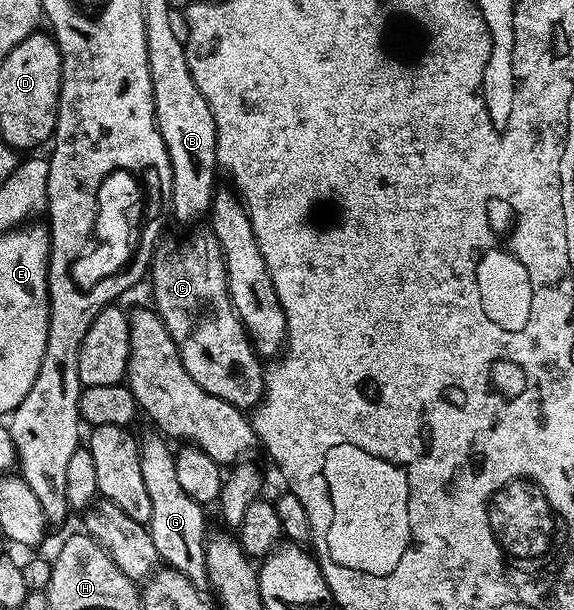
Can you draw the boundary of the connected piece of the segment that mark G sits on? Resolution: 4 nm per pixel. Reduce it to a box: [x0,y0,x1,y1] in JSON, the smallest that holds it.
[139,436,208,587]

